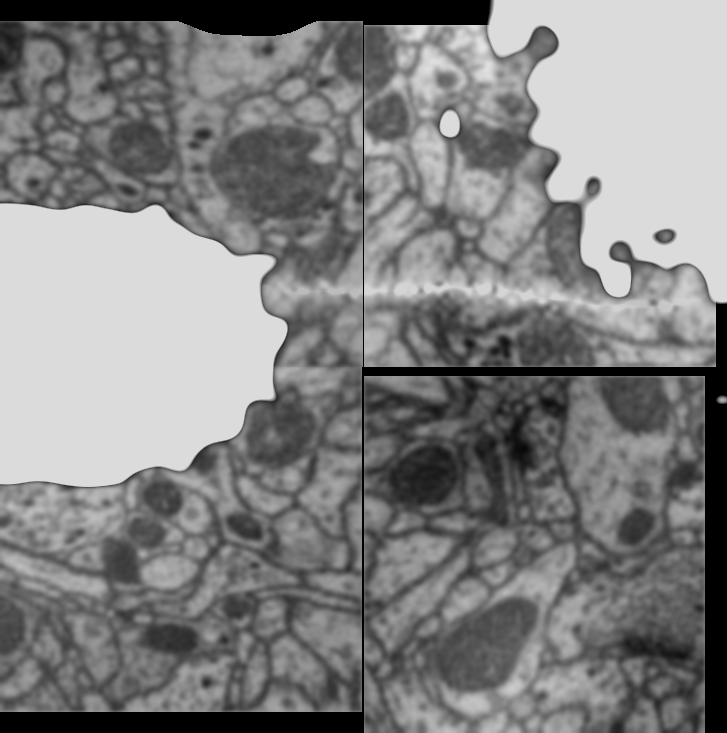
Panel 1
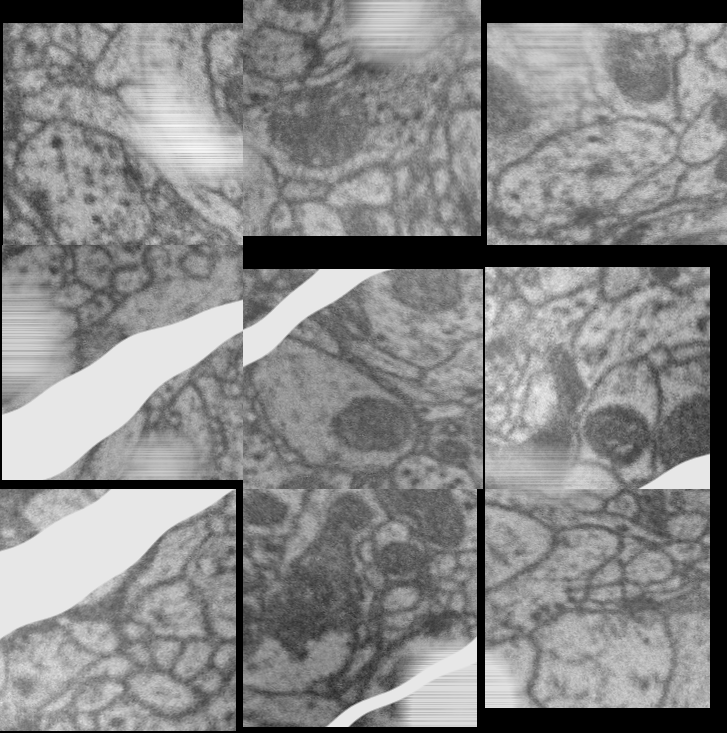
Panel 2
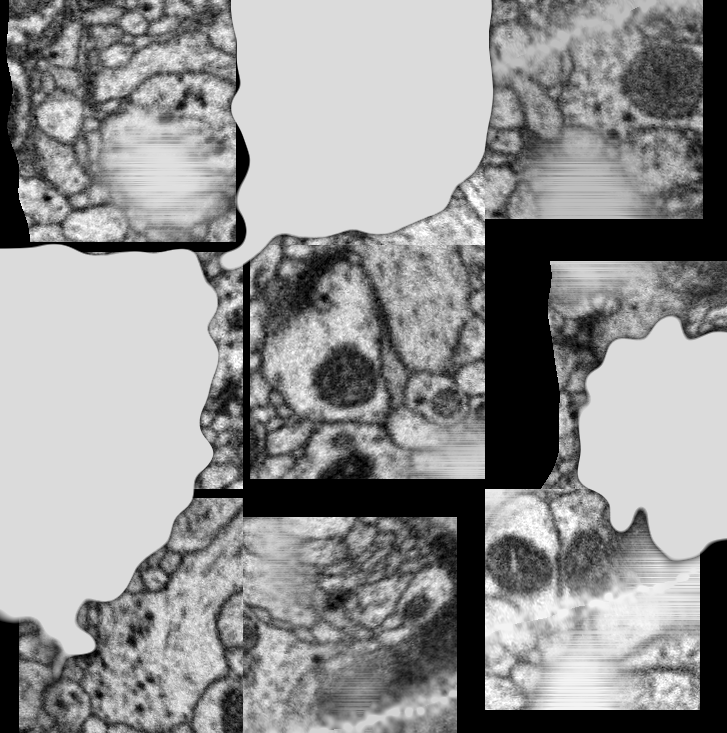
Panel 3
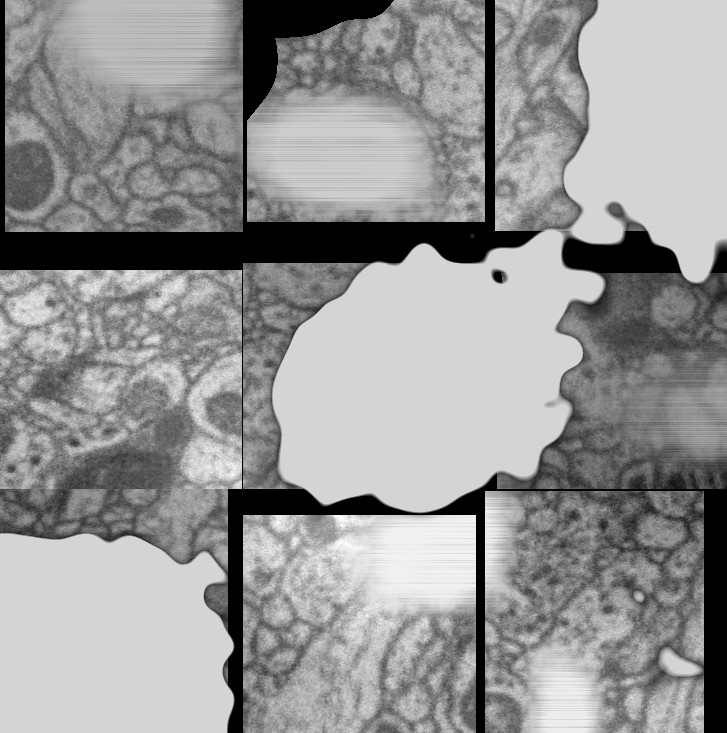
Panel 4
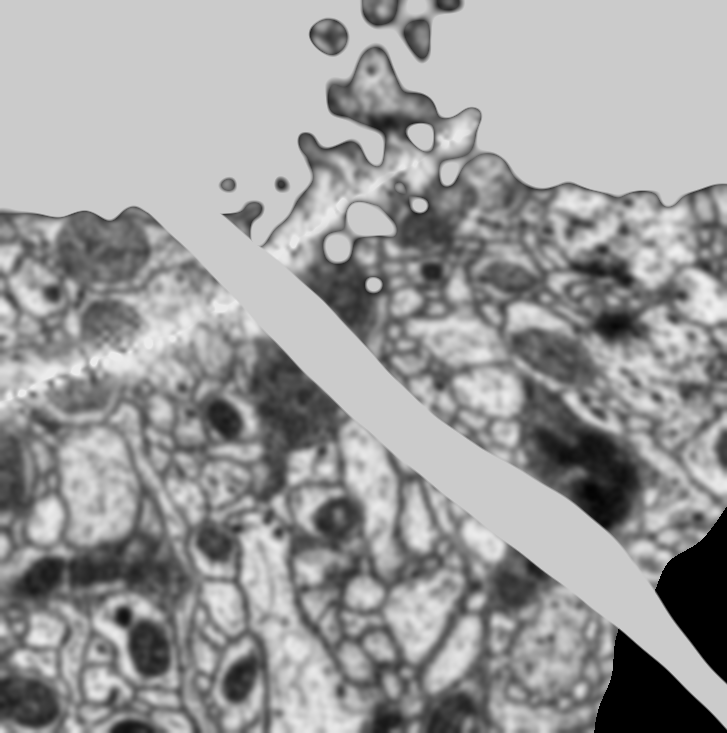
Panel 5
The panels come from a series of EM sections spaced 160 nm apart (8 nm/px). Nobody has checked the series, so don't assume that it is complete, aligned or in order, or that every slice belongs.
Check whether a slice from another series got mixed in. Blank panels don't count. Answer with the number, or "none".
none

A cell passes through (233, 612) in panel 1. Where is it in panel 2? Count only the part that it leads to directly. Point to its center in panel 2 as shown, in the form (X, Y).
(101, 637)

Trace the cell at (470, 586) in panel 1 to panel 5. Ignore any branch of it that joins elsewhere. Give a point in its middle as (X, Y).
(186, 496)

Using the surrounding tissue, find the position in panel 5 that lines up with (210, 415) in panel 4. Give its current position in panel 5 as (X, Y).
(479, 357)

